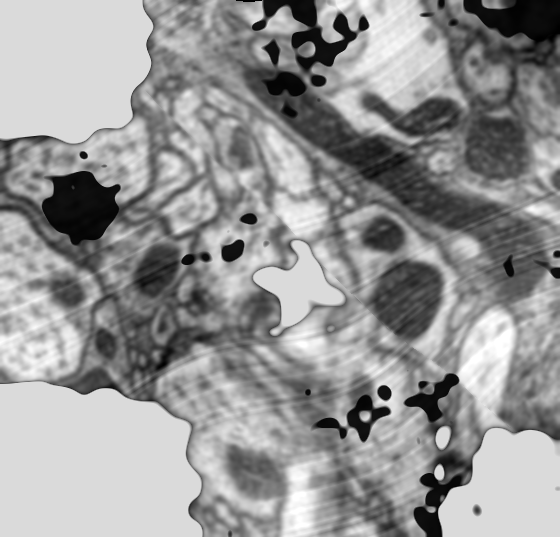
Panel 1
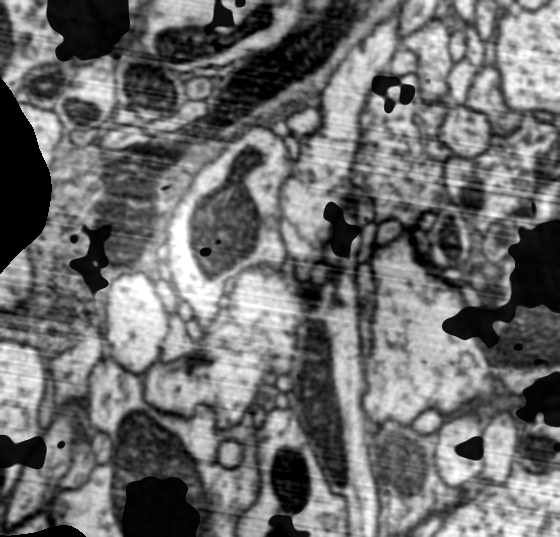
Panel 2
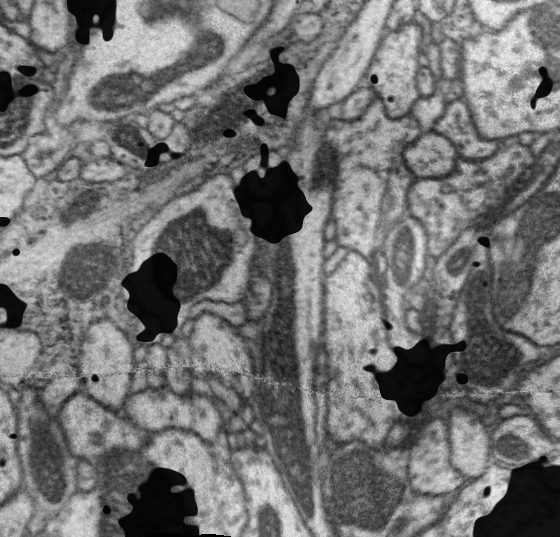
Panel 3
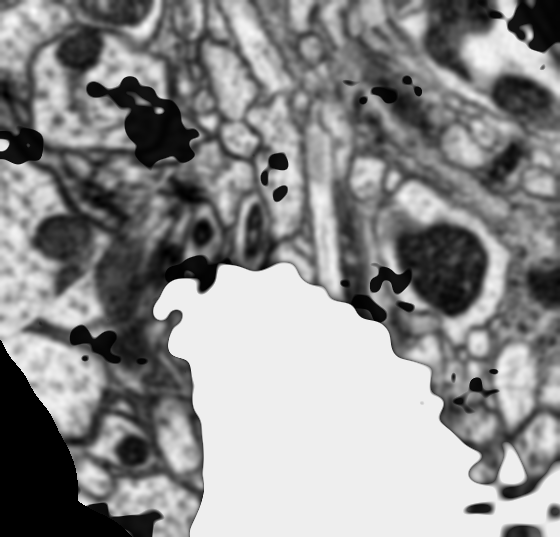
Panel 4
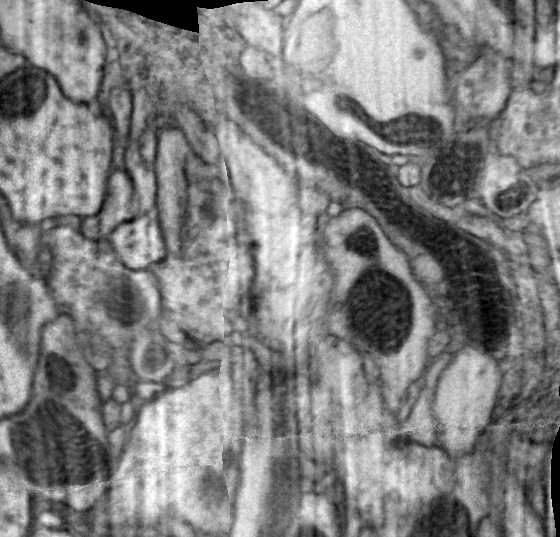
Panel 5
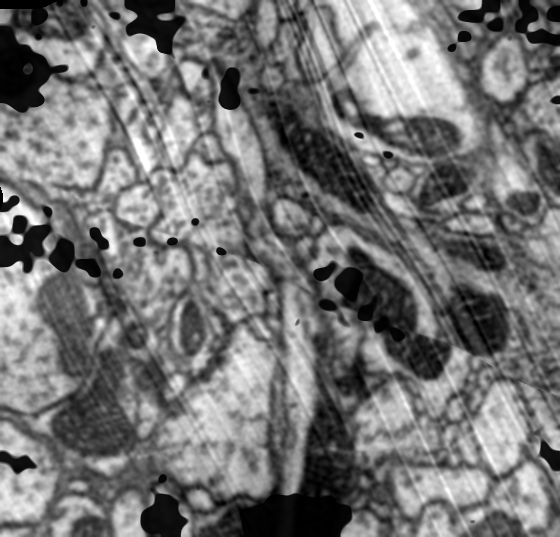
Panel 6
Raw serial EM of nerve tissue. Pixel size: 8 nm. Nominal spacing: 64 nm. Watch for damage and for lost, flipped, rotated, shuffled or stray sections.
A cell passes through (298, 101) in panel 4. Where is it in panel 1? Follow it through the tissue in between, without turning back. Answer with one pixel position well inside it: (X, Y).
(207, 114)

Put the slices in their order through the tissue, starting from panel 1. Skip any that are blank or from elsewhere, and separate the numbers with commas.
1, 5, 2, 6, 3, 4

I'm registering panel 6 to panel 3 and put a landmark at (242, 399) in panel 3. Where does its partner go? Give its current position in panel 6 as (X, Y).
(370, 473)

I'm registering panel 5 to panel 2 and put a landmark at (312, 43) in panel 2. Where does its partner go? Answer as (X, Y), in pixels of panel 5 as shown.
(294, 129)

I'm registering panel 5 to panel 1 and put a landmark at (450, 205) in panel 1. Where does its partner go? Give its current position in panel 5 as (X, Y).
(412, 218)

